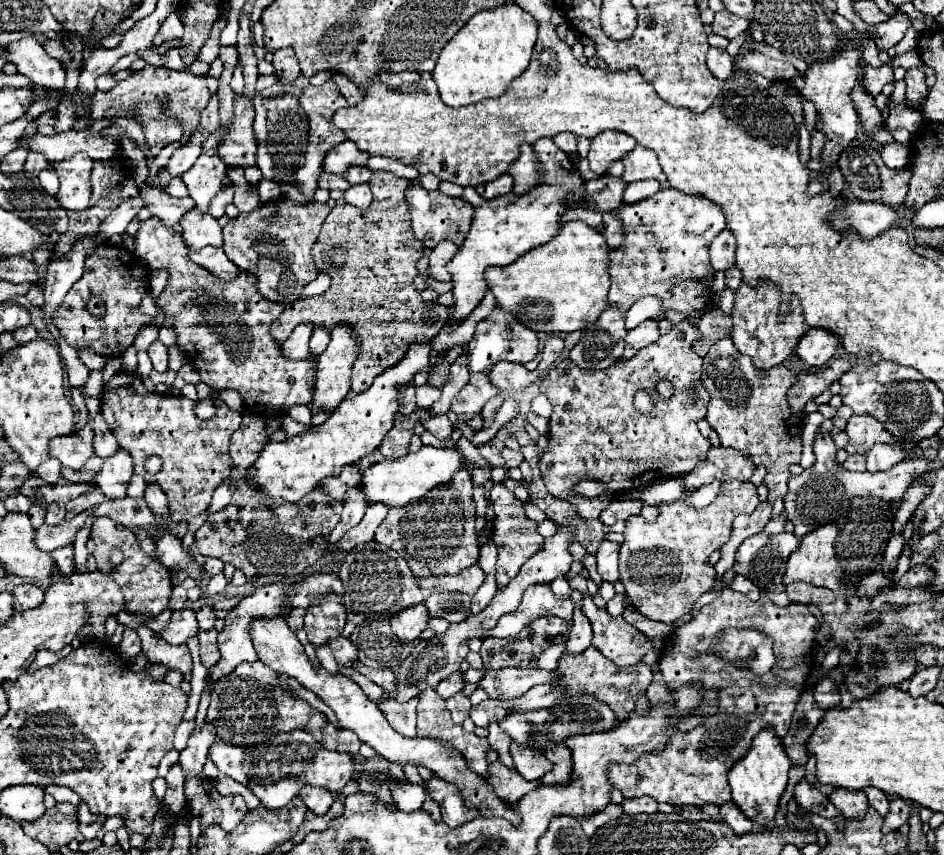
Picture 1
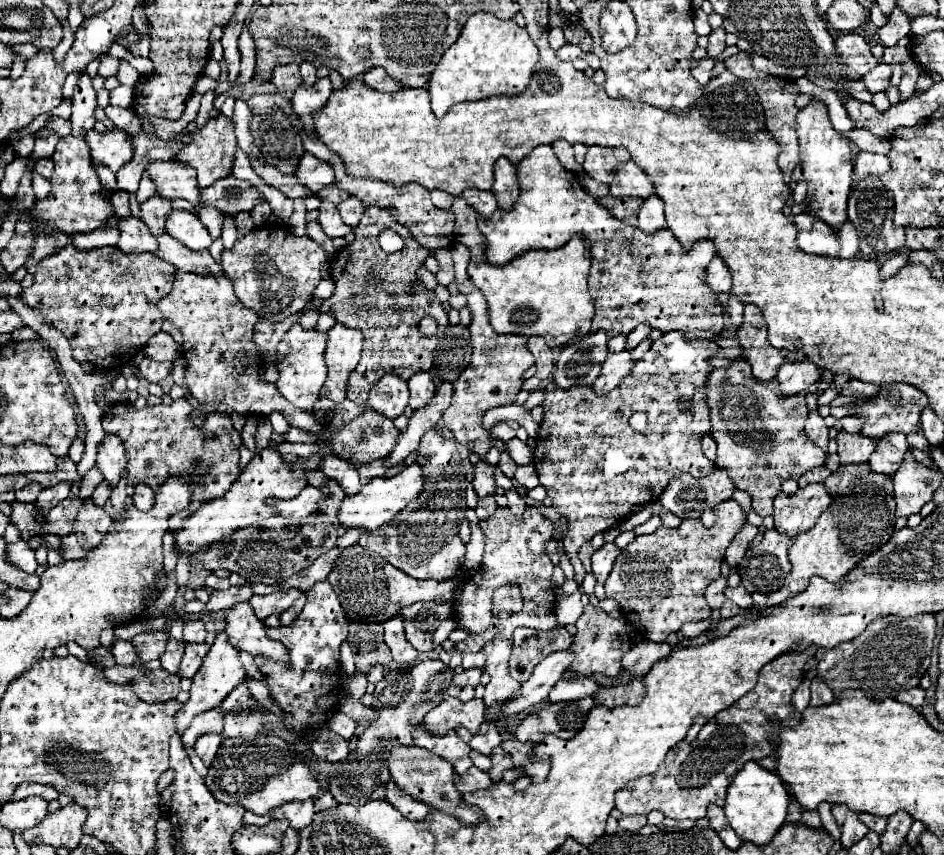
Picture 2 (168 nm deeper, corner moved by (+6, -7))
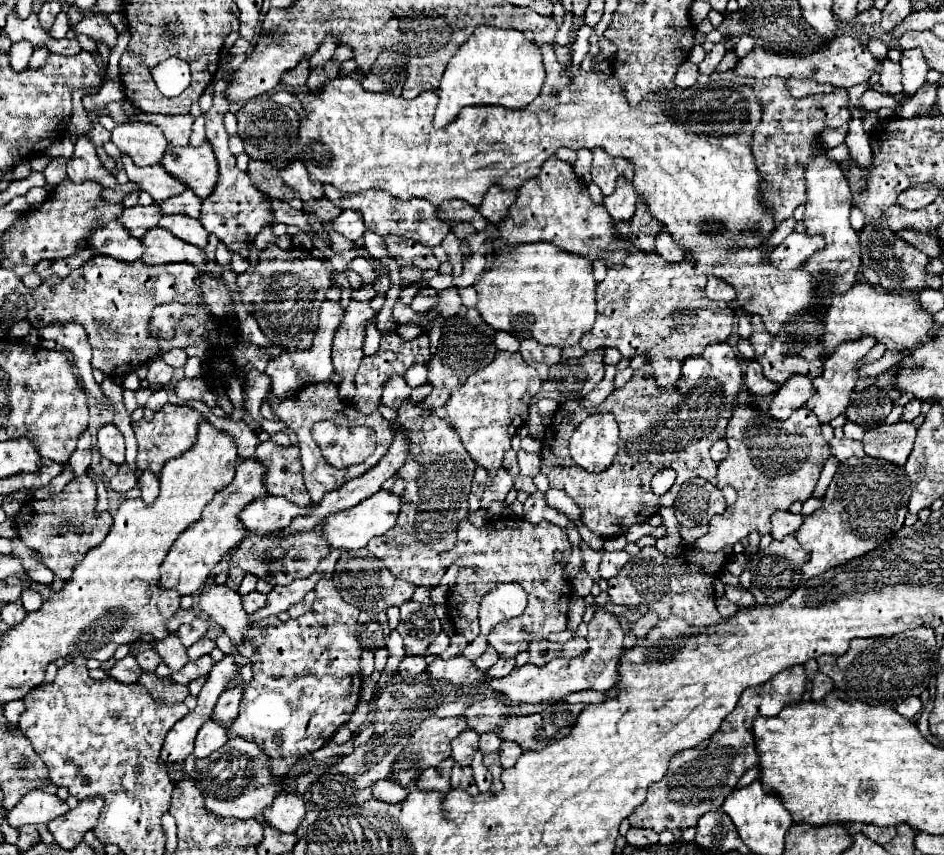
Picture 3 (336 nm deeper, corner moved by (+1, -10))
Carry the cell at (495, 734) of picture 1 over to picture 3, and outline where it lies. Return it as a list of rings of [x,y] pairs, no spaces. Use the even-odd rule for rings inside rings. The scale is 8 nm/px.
[[[482,733],[480,735],[480,745],[478,745],[478,749],[482,751],[482,753],[492,753],[492,751],[498,751],[500,749],[500,737],[498,737],[498,733]]]

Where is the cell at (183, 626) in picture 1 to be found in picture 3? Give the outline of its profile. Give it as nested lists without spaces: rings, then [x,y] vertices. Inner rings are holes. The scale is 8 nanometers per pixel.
[[[154,649],[144,651],[144,653],[136,655],[136,659],[138,659],[138,663],[140,663],[140,667],[142,667],[144,671],[156,671],[158,663],[162,661],[162,657],[160,657],[160,655],[158,655]]]

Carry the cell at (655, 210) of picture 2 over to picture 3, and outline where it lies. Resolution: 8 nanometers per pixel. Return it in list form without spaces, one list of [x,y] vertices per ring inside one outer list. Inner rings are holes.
[[[662,227],[662,231],[658,233],[656,237],[656,251],[670,263],[676,263],[676,261],[684,261],[686,259],[686,253],[684,249],[672,239],[672,235],[668,233],[668,229]]]

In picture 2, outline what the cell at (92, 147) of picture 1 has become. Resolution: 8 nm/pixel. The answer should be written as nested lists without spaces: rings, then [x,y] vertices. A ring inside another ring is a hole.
[[[119,128],[107,130],[105,134],[97,130],[89,130],[87,144],[91,148],[91,158],[97,164],[105,164],[107,168],[111,168],[111,172],[117,172],[133,158],[131,134]]]

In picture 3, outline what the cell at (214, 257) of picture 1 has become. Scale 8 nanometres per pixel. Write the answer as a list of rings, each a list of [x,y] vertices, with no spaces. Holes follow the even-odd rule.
[[[152,229],[144,237],[144,255],[142,261],[148,265],[162,265],[162,263],[190,263],[200,271],[206,271],[208,261],[204,257],[204,251],[196,245],[188,245],[186,241],[180,241],[178,237],[172,237],[166,229]]]

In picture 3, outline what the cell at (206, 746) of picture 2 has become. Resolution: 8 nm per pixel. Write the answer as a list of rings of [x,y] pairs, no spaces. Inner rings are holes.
[[[206,721],[198,735],[196,735],[196,747],[194,747],[194,755],[198,759],[208,757],[212,751],[220,749],[226,741],[228,741],[228,729],[216,721]]]

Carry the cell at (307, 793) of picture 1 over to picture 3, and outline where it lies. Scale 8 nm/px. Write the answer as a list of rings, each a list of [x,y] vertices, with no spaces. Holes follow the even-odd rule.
[[[284,793],[264,811],[264,819],[278,831],[296,833],[306,817],[306,801],[302,795]]]

